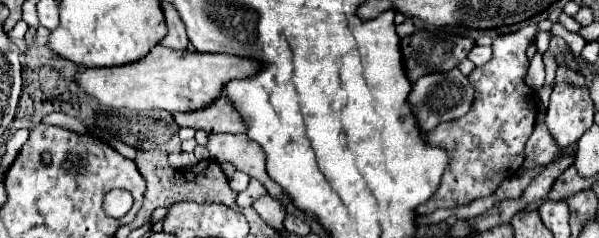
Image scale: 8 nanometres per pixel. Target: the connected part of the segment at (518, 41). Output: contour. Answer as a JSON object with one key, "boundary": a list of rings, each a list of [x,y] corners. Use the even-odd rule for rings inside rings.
{"boundary":[[[527,25],[515,33],[499,35],[493,41],[493,57],[483,67],[475,67],[467,79],[475,89],[475,99],[467,115],[441,123],[433,131],[425,133],[425,141],[433,147],[441,147],[449,155],[447,171],[441,177],[435,195],[417,207],[419,215],[433,213],[435,209],[449,209],[467,205],[475,199],[489,197],[505,181],[517,175],[523,165],[523,149],[533,133],[537,103],[535,91],[525,85],[529,61],[525,49],[537,33],[537,25]]]}

